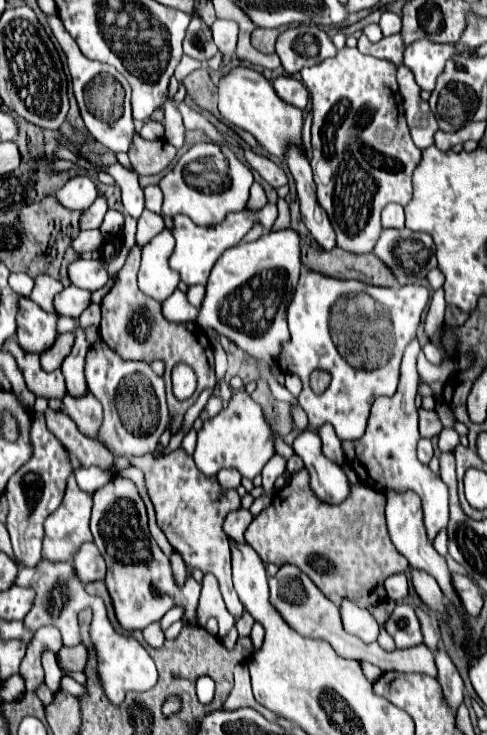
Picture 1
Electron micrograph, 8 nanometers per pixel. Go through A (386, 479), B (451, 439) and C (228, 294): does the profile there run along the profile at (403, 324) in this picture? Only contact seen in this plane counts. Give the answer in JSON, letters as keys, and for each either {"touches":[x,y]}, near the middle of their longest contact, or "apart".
{"A":{"touches":[382,395]},"B":"apart","C":{"touches":[286,322]}}

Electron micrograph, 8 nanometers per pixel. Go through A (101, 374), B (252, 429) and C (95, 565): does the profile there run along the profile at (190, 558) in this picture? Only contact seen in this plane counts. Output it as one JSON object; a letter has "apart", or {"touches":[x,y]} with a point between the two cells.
{"A":{"touches":[145,454]},"B":{"touches":[199,469]},"C":"apart"}

